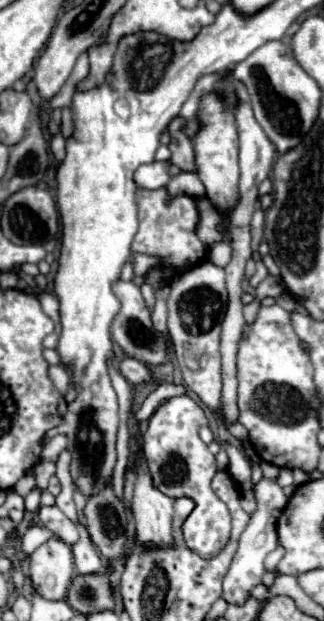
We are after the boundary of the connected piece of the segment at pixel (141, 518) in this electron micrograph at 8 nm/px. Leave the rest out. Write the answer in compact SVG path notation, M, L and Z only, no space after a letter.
M140 457L140 463L142 469L136 481L134 501L132 501L132 513L136 521L136 541L148 549L174 547L174 537L172 537L174 501L170 497L164 497L164 493L160 493L152 485L152 479L144 469L144 457Z

